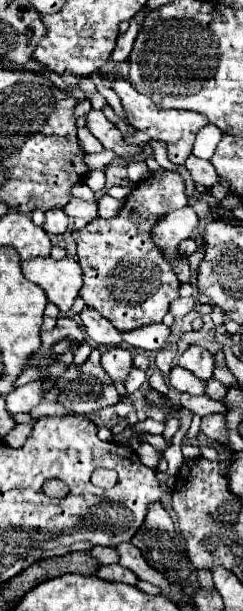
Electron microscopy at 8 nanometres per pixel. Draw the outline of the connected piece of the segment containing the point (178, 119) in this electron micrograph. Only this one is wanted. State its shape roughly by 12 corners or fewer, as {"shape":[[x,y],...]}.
{"shape":[[124,78],[112,82],[126,122],[184,164],[208,118],[162,110]]}

